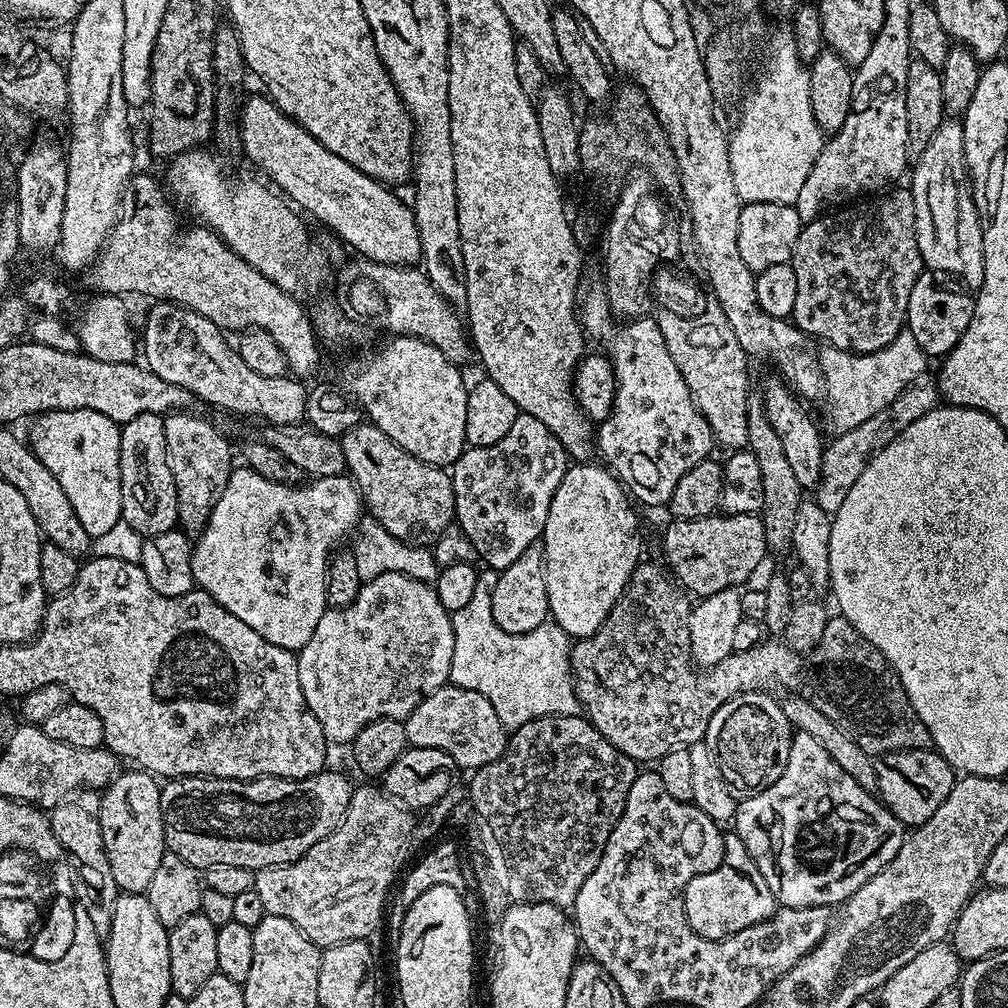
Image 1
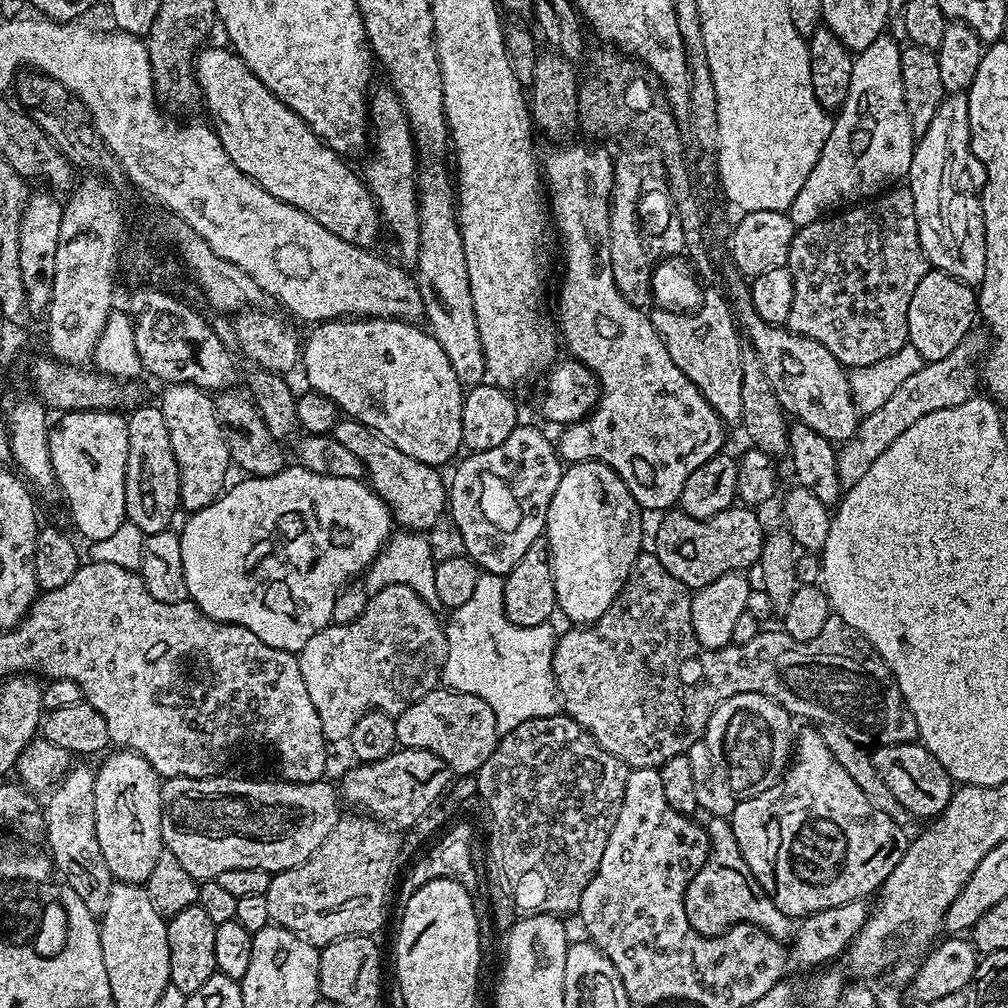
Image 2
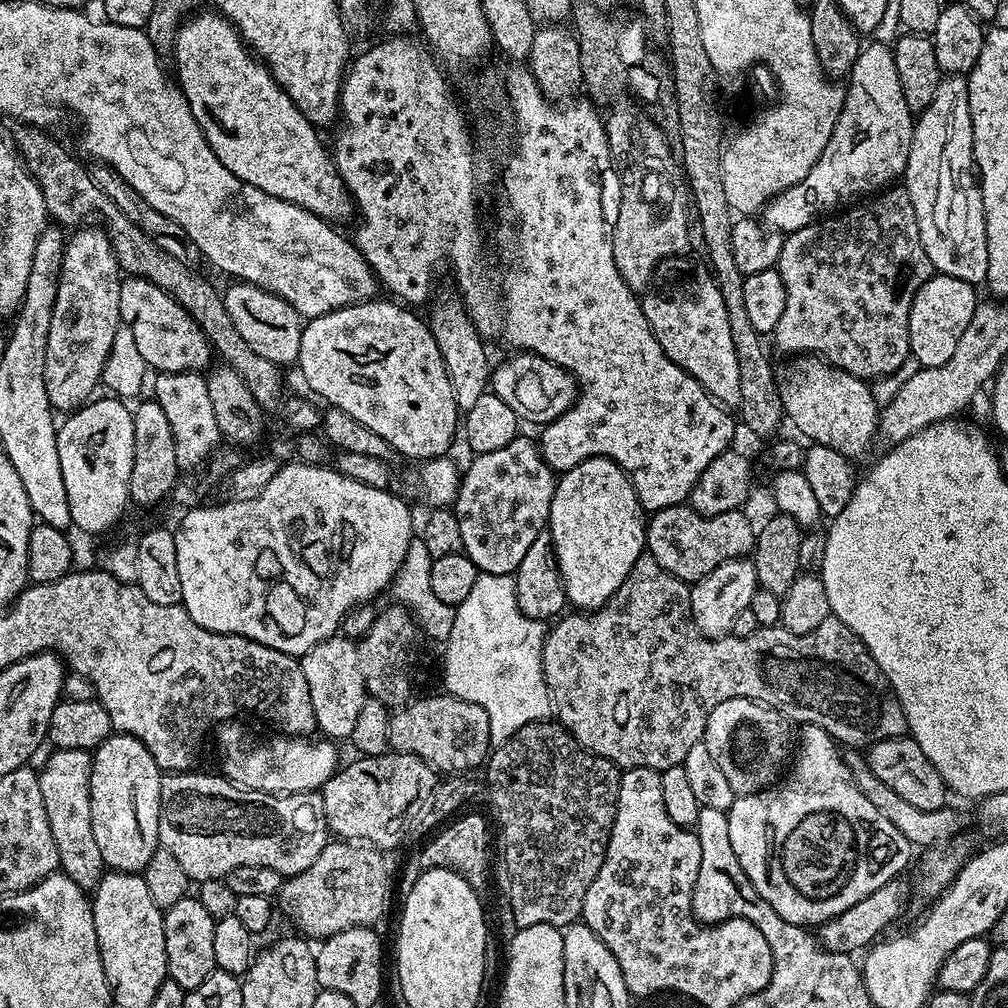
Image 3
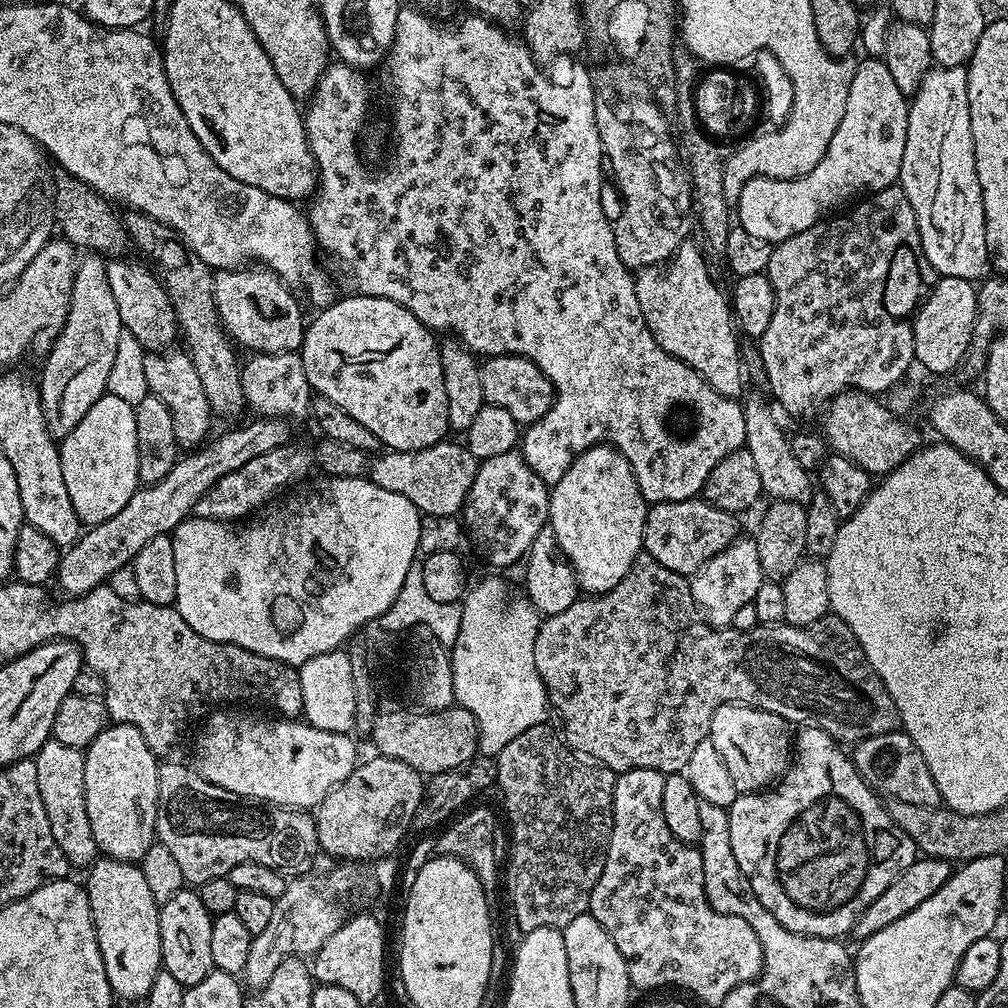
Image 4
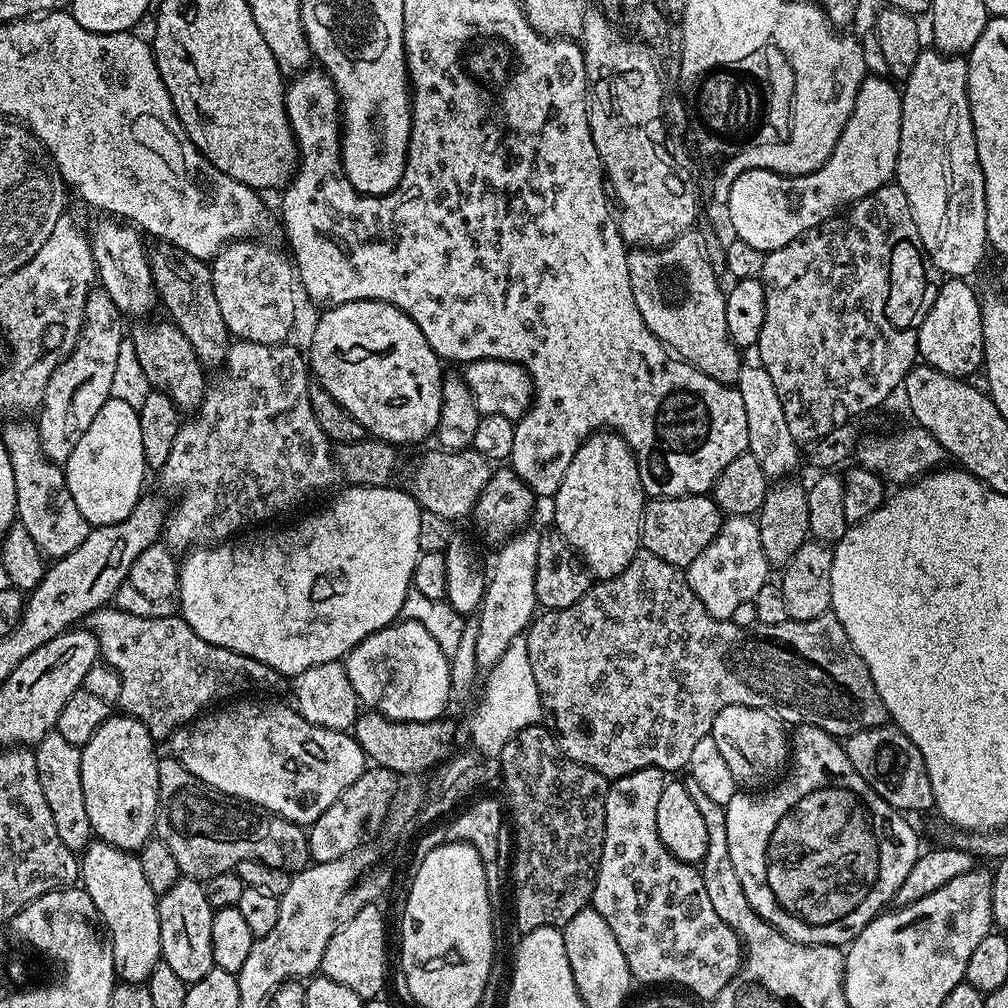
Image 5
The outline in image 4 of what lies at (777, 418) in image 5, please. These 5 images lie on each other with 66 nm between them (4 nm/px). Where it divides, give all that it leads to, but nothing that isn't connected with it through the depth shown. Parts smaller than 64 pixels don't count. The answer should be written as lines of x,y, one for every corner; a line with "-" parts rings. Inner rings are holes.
752,396
743,401
746,418
746,438
744,447
750,450
754,462
758,462
758,474
762,477
763,495
769,501
785,500
807,505
812,499
814,480
810,472
803,468
802,462
795,457
791,449
789,433
780,429
774,413
768,409
769,401
760,396
-
768,403
768,404
767,404
-
812,478
812,480
811,480

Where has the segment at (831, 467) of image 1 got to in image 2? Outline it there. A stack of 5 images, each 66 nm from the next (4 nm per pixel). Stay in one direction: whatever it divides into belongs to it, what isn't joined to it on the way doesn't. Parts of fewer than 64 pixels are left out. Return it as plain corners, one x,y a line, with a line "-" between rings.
979,331
967,332
962,342
958,342
958,346
946,354
946,358
927,361
918,374
910,374
910,378
906,378
906,382
894,390
894,395
883,406
878,406
878,410
867,413
861,419
856,425
856,433
839,445
836,454
841,489
847,490
856,485
858,478
862,478
862,474
874,466
874,458
881,456
886,446
890,446
890,442
894,442
902,430
914,426
918,418
934,414
934,410
946,410
946,406
962,406
962,402
966,402
977,391
978,363
986,348
985,333

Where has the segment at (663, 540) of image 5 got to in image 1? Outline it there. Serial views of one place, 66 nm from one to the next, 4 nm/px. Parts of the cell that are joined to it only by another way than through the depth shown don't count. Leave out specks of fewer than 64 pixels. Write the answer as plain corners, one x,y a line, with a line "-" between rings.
713,514
693,520
673,519
671,523
664,532
667,567
680,587
696,598
718,594
718,590
739,589
747,585
747,580
759,570
764,556
769,555
764,521
759,515

